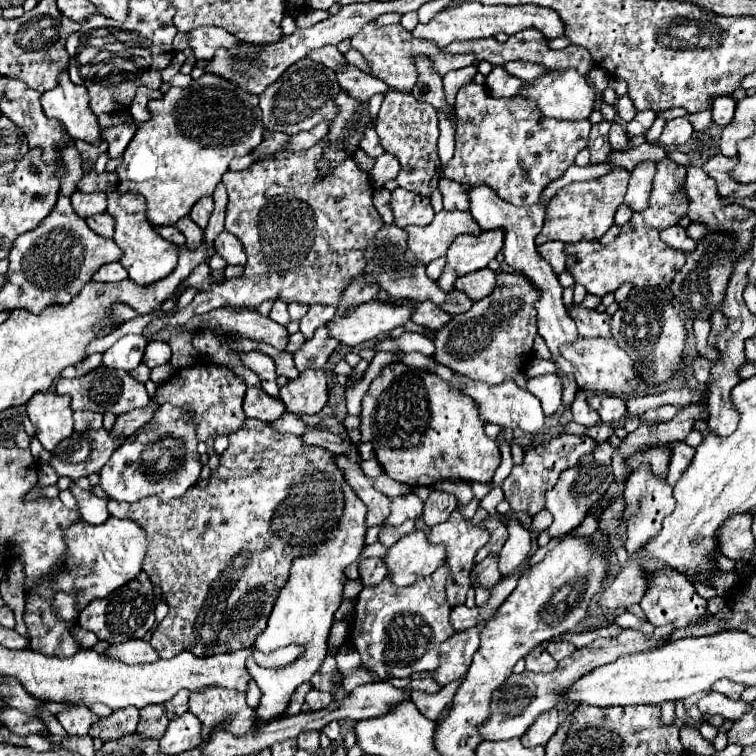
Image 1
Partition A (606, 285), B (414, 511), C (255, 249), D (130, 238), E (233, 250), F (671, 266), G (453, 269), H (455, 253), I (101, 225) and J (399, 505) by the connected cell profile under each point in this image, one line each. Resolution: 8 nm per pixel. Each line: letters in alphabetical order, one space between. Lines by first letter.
A F
B J
C
D
E
G H
I

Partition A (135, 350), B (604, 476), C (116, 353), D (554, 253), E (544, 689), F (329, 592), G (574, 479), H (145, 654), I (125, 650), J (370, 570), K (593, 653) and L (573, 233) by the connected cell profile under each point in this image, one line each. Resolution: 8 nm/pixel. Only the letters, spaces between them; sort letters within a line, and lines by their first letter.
A C
B G
D
E K
F
H I
J
L

